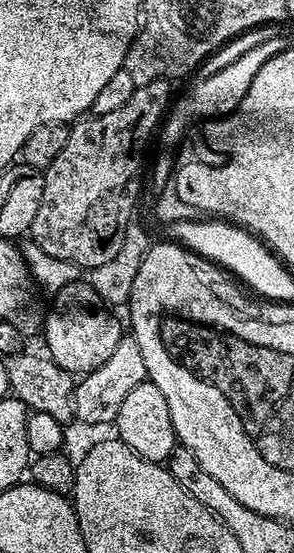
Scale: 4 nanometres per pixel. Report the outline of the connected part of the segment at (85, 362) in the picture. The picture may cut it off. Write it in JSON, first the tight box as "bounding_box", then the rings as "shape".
{"bounding_box":[42,283,122,375],"shape":[[[88,283],[64,286],[54,299],[57,309],[45,316],[42,330],[42,338],[48,344],[47,356],[73,375],[83,375],[102,367],[102,363],[114,355],[114,347],[118,347],[122,336],[120,321],[112,314],[115,312]]]}

